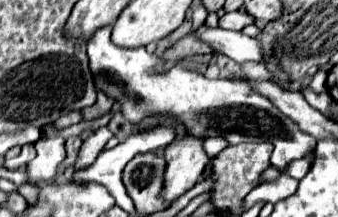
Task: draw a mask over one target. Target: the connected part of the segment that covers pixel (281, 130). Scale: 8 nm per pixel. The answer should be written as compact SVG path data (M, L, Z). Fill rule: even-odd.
M106 25L88 39L90 69L96 89L118 101L120 111L130 123L138 123L150 113L170 113L176 115L186 125L186 129L192 131L192 135L222 135L230 145L270 141L274 145L272 165L280 173L286 173L288 163L304 159L314 151L316 139L304 133L292 119L280 113L280 109L270 99L256 93L248 83L208 79L200 73L184 69L182 65L176 65L166 73L154 73L152 69L160 57L146 53L144 47L116 47L110 39L110 33L112 25Z

